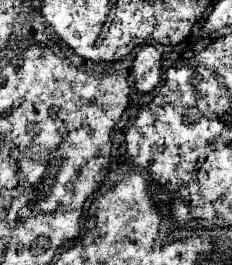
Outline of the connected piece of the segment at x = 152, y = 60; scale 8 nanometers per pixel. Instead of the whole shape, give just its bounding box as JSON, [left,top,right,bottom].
[133,45,162,93]

